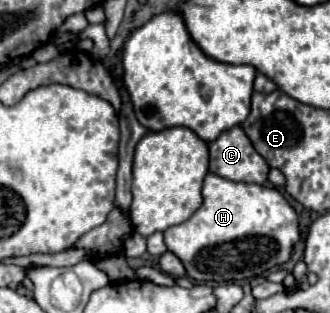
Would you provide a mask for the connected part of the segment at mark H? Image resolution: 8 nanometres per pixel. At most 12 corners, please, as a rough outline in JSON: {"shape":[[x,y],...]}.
{"shape":[[208,173],[164,231],[198,283],[290,261],[298,213],[276,187]]}

